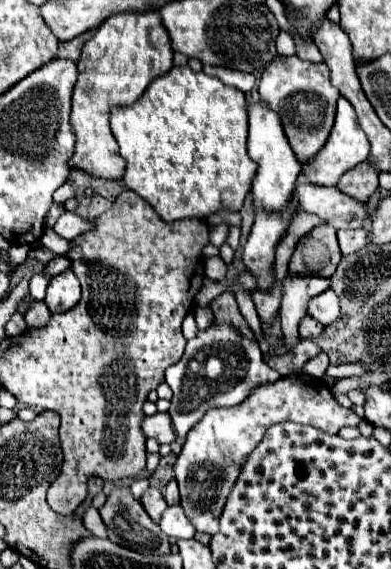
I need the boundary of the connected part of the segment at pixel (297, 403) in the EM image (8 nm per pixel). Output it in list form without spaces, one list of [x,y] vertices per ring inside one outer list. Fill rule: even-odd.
[[[306,373],[298,375],[304,375],[304,381],[280,377],[276,383],[258,385],[258,389],[252,389],[250,397],[246,397],[242,405],[208,409],[206,415],[190,429],[174,463],[174,477],[180,485],[180,505],[198,531],[210,535],[218,531],[218,519],[234,481],[238,479],[246,457],[256,449],[270,425],[294,421],[336,435],[342,427],[356,427],[360,423],[360,417],[352,409],[344,409],[336,403],[324,379],[314,379]]]

